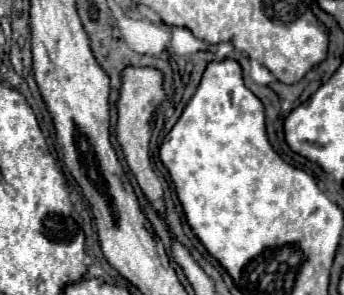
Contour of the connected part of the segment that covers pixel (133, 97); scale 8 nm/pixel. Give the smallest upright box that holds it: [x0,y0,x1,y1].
[118,68,164,212]

